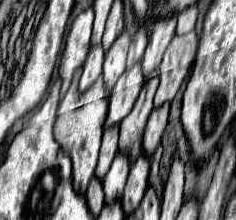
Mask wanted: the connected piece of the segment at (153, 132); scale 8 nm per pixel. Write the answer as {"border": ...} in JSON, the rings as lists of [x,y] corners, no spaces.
{"border":[[[161,107],[161,109],[153,109],[151,115],[149,115],[149,121],[147,121],[147,127],[145,127],[145,133],[143,133],[143,151],[145,155],[153,155],[159,141],[161,141],[161,135],[163,135],[163,129],[167,125],[167,113],[169,113],[169,107]]]}

